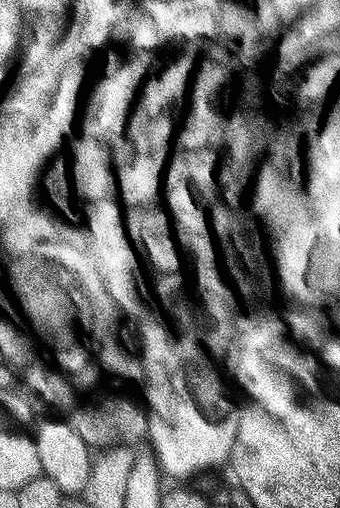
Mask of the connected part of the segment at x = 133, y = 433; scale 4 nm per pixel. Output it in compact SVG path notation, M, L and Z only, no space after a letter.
M92 371L80 379L84 392L79 392L80 411L67 416L66 422L86 441L89 449L111 449L114 447L132 447L139 439L147 436L150 415L144 412L139 403L140 391L132 379L107 379L104 375Z

